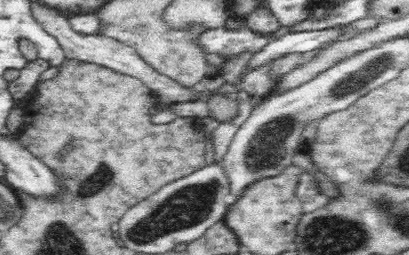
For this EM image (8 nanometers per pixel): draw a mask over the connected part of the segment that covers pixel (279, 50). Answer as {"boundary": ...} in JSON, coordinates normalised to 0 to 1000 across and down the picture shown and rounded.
{"boundary":[[[831,98],[795,118],[751,118],[751,125],[707,125],[667,165],[650,173],[638,200],[623,204],[604,251],[604,282],[638,247],[658,247],[665,235],[716,204],[756,204],[785,188],[792,173],[804,173],[824,157],[834,133],[844,133],[858,110],[848,98]]]}

